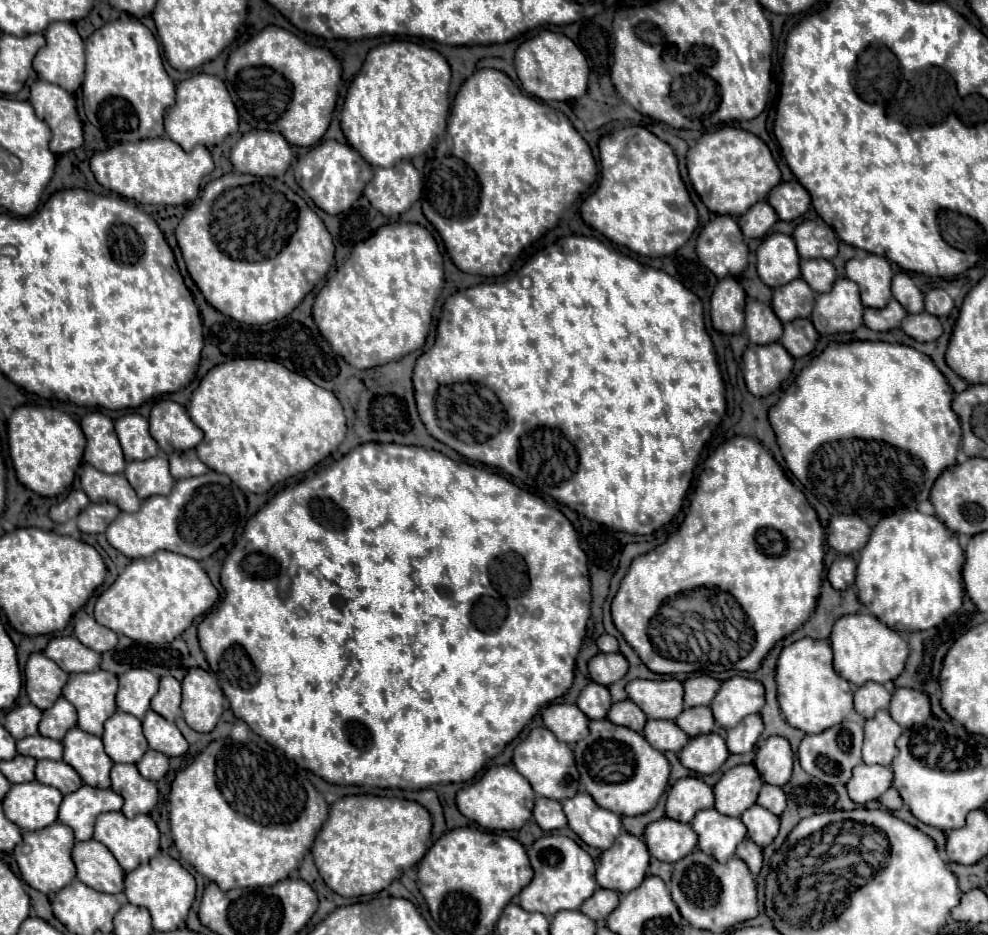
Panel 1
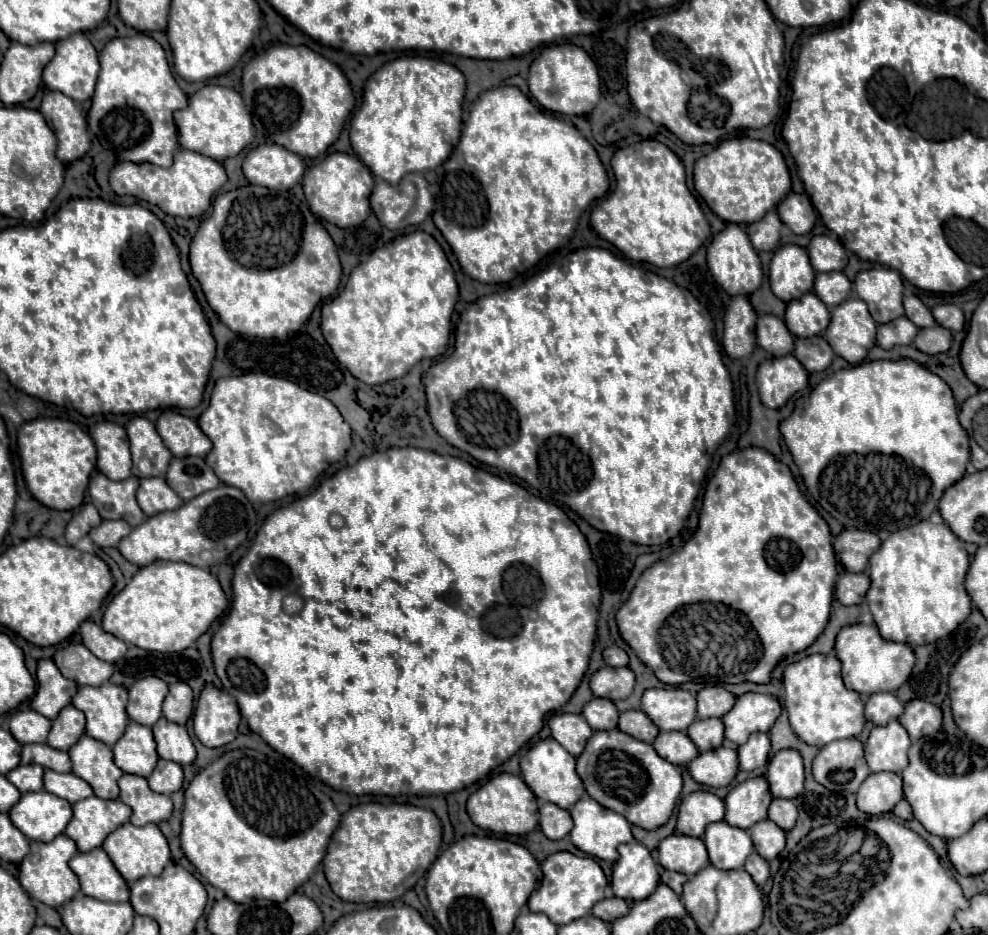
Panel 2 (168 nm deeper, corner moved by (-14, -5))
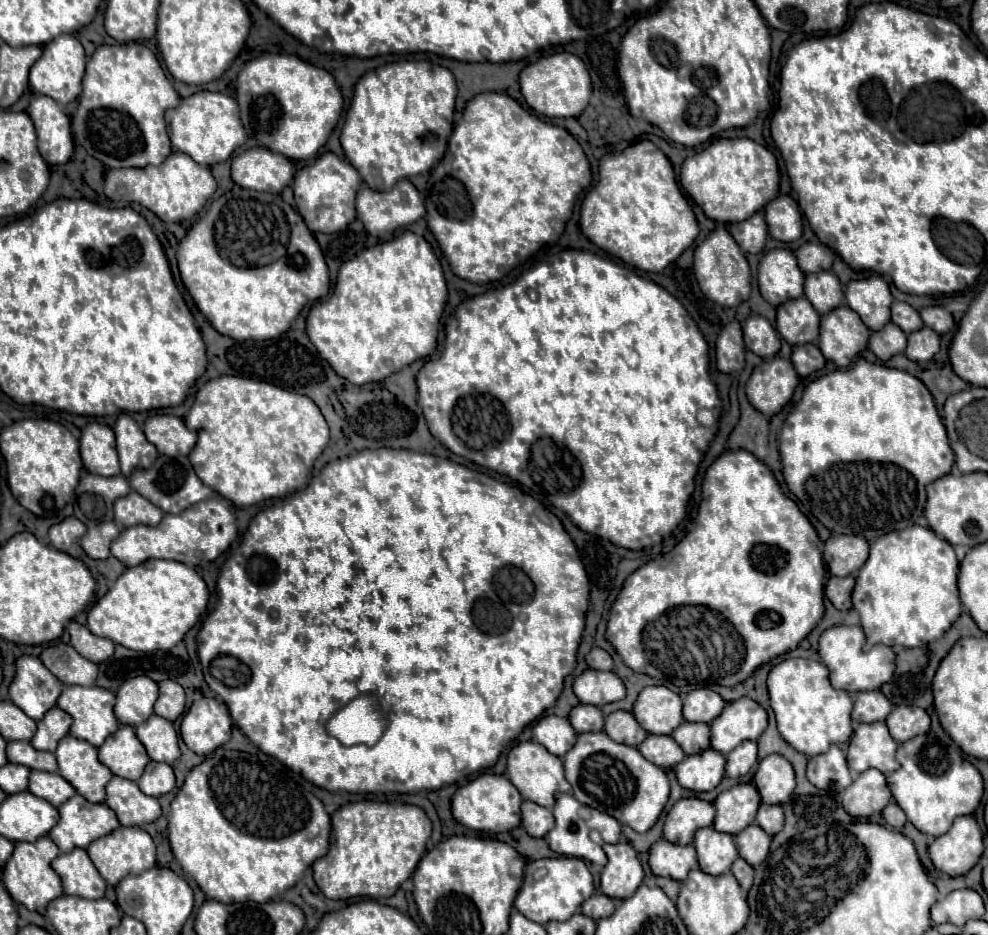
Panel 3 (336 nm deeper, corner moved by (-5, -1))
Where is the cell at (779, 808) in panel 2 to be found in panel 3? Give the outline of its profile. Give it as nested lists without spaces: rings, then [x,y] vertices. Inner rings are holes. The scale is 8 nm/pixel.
[[[760,804],[758,814],[756,814],[758,826],[762,826],[770,836],[782,830],[784,826],[784,812],[780,804]]]

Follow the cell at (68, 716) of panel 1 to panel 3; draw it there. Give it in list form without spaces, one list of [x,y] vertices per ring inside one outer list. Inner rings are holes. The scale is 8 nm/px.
[[[58,706],[50,708],[46,712],[46,716],[38,722],[38,730],[34,734],[34,738],[30,740],[32,746],[36,750],[48,750],[54,752],[54,748],[58,746],[58,742],[68,734],[72,724],[72,716],[64,710],[60,710]]]

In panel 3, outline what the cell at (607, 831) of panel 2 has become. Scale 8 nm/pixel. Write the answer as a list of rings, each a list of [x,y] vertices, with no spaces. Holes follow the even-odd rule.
[[[562,794],[556,796],[556,806],[554,806],[554,818],[556,818],[556,826],[548,832],[548,844],[554,852],[564,854],[564,856],[574,856],[574,858],[582,858],[582,860],[590,860],[592,864],[604,866],[606,864],[606,854],[602,850],[602,846],[594,844],[590,840],[590,832],[596,830],[600,834],[600,838],[604,842],[616,844],[622,836],[622,826],[618,824],[618,820],[614,820],[612,816],[606,816],[604,812],[598,812],[586,804],[578,804],[578,800],[574,800],[572,794]]]

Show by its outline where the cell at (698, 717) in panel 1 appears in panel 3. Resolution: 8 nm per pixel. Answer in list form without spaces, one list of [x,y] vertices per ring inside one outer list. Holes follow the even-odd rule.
[[[682,722],[674,732],[672,738],[682,746],[686,754],[704,752],[710,748],[710,726],[708,724],[690,724]]]

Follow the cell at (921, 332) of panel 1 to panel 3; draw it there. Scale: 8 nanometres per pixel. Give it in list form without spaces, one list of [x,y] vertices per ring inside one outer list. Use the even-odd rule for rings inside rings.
[[[920,328],[918,332],[908,334],[906,356],[916,362],[930,360],[940,350],[940,336],[932,328]]]

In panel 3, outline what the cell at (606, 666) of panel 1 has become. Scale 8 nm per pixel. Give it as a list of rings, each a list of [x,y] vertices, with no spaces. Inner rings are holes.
[[[588,668],[574,680],[574,694],[582,704],[604,706],[622,700],[626,696],[626,686],[614,672],[594,672]]]

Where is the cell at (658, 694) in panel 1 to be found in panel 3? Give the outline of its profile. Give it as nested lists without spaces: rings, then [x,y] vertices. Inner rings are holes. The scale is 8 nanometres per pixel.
[[[646,686],[632,714],[650,734],[672,734],[672,730],[684,720],[682,698],[666,686]]]

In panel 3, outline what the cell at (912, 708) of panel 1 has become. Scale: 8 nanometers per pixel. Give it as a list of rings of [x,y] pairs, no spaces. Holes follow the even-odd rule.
[[[896,706],[886,718],[886,724],[896,742],[906,742],[930,730],[930,716],[918,706]]]

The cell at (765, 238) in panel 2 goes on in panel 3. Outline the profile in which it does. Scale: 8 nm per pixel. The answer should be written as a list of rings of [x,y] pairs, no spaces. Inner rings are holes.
[[[756,212],[748,220],[728,224],[726,228],[728,228],[728,232],[734,236],[734,240],[738,242],[738,246],[744,252],[758,254],[764,248],[768,232],[766,232],[766,220],[764,220],[762,212]]]

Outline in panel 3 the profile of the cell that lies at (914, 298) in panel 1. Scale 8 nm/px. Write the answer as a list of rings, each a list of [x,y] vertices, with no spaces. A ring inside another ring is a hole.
[[[894,302],[892,304],[892,322],[896,326],[900,326],[906,334],[910,334],[910,332],[914,332],[914,330],[924,326],[920,314],[906,302]]]

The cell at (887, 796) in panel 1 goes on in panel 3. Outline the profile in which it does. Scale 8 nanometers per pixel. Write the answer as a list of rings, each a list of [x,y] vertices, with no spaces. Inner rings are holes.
[[[890,802],[890,804],[882,810],[882,816],[884,816],[884,820],[886,820],[892,828],[896,828],[896,830],[902,830],[902,826],[908,822],[908,820],[906,820],[906,814],[902,812],[902,808],[898,808],[896,802]]]

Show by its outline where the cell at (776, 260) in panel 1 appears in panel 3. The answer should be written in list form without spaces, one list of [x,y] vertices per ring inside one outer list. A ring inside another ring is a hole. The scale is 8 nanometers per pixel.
[[[774,248],[764,254],[758,266],[760,294],[772,306],[784,304],[804,294],[804,272],[798,268],[794,254],[786,248]]]

